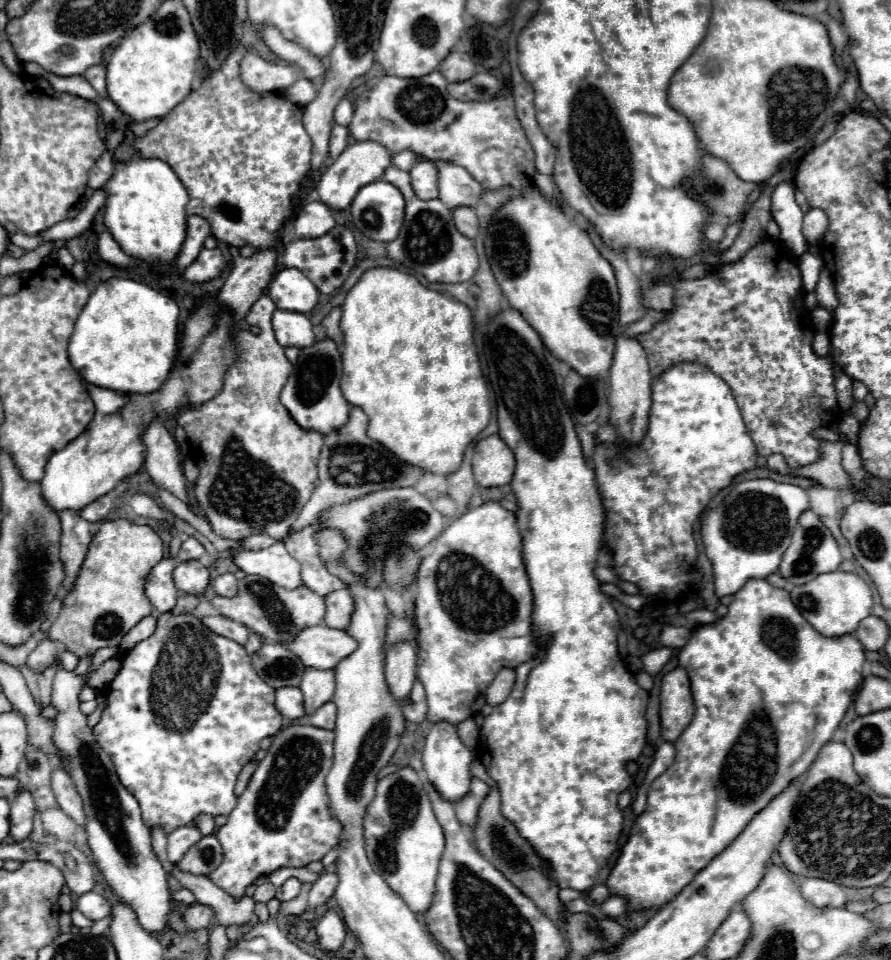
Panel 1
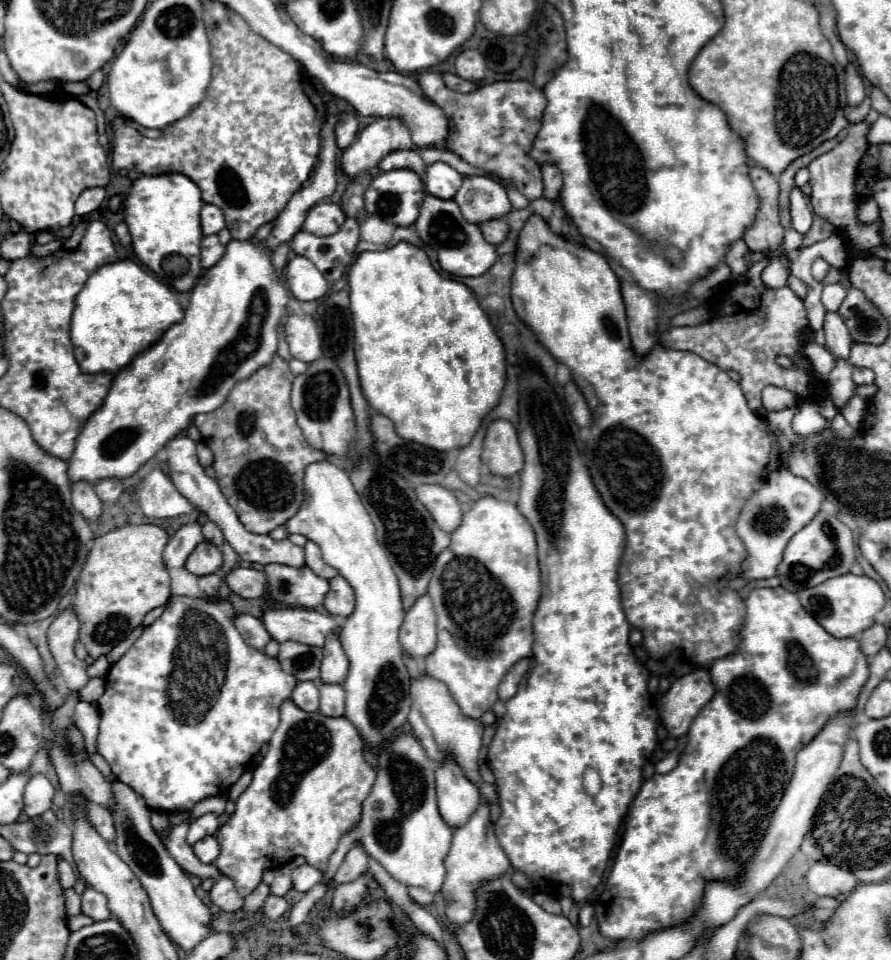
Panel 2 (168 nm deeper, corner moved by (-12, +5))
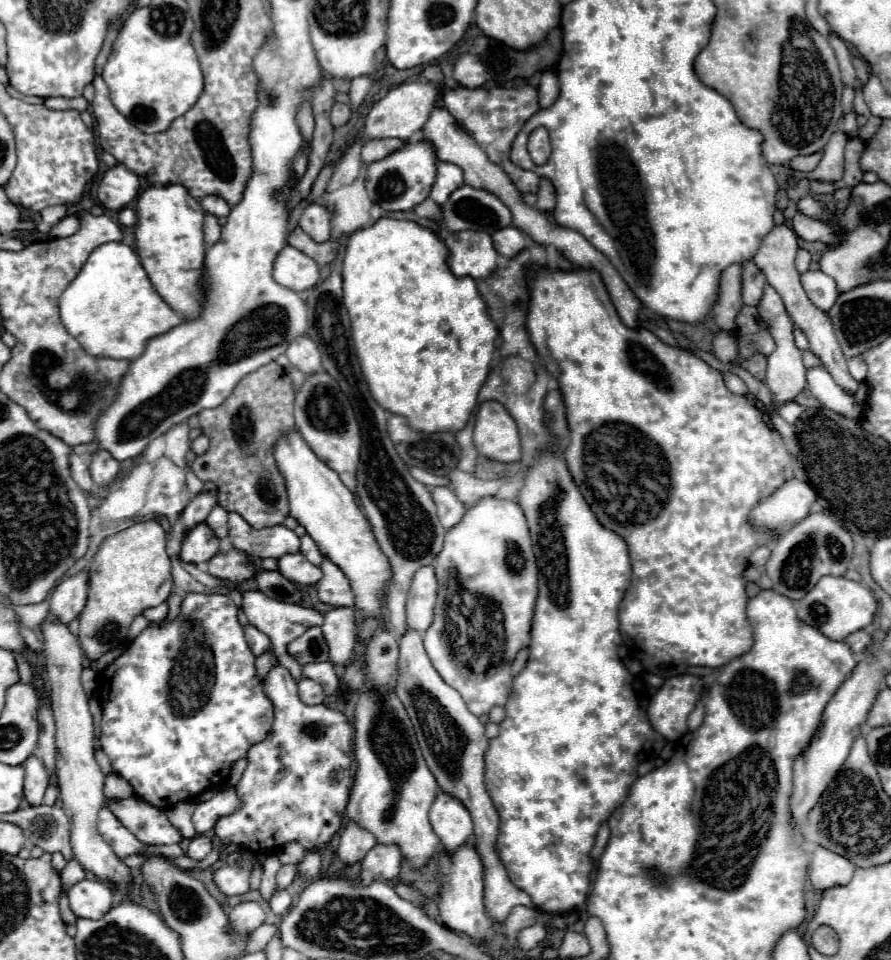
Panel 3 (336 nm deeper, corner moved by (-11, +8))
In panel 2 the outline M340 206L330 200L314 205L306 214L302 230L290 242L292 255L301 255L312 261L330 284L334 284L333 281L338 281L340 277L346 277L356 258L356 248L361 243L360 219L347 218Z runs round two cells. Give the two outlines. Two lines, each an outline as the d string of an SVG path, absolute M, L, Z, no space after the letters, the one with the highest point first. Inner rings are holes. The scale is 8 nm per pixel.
M324 200L314 205L306 214L302 230L318 235L318 237L334 235L347 218L340 206L330 200Z
M346 218L340 230L334 235L327 237L318 237L304 230L298 231L290 242L292 255L301 255L312 261L318 271L327 279L327 282L334 284L333 281L338 281L340 277L344 279L349 267L352 266L356 258L356 248L361 243L360 219Z

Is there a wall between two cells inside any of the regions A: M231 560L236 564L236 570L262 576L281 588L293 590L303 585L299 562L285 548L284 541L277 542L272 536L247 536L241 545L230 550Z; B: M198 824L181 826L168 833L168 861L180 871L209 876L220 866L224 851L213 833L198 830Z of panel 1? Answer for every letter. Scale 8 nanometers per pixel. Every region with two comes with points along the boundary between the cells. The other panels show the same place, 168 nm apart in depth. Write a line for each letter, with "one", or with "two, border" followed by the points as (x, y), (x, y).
A: two, border (276, 540), (272, 545), (261, 549), (236, 548)
B: two, border (204, 833), (190, 848), (177, 863)

